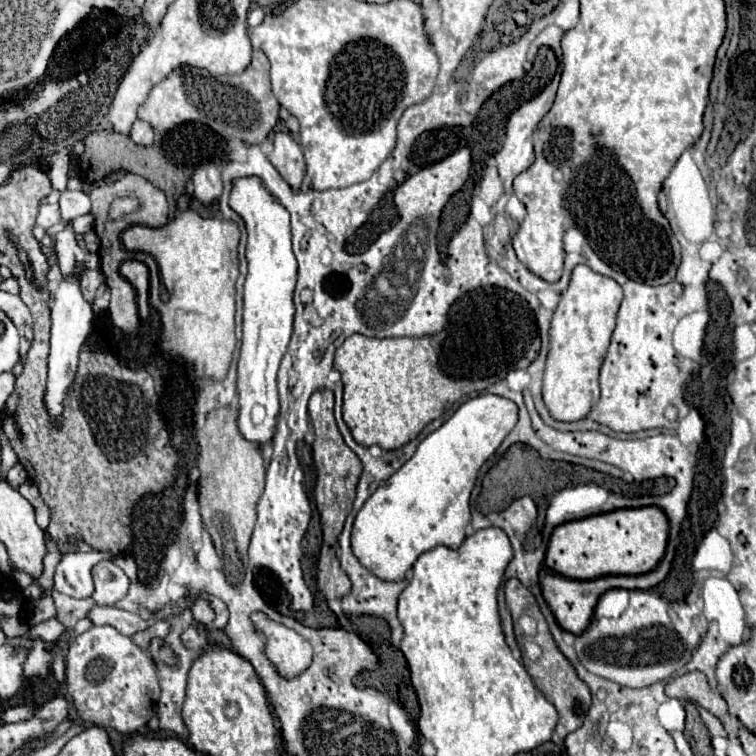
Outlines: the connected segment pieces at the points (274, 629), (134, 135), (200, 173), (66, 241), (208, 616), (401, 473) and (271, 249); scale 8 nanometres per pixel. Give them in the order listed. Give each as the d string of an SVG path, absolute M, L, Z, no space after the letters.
M253 614L257 630L265 636L267 658L277 666L285 678L299 676L313 660L313 648L295 630L269 620L263 614Z
M137 120L137 122L133 124L133 128L131 128L129 138L131 138L135 144L139 144L139 146L151 146L151 144L153 144L153 130L151 130L151 126L149 126L147 122Z
M201 164L193 174L193 188L195 188L193 194L201 204L209 206L209 204L217 202L223 192L223 182L221 182L221 174L219 174L217 166Z
M67 226L55 236L55 246L57 246L57 258L59 258L59 268L61 274L67 278L67 274L73 274L75 266L83 266L85 270L99 268L99 254L97 252L87 252L77 246L73 228Z
M197 600L197 602L193 604L191 612L193 612L193 620L195 620L199 626L205 626L205 628L207 628L207 626L213 624L215 614L213 614L213 608L209 606L209 602L205 602L205 600Z
M481 394L463 402L441 428L421 440L411 460L407 460L387 482L383 482L359 510L351 532L351 548L357 560L383 580L403 580L405 572L413 566L419 554L435 546L447 546L453 550L459 548L465 538L465 526L471 520L469 500L477 474L513 430L517 414L519 410L513 400L497 394Z
M241 178L235 180L233 192L229 198L229 206L243 218L247 228L247 264L249 274L245 280L243 290L243 338L241 338L241 356L237 364L237 392L239 392L239 418L237 426L243 438L255 442L263 448L267 442L273 440L277 430L277 416L279 416L279 394L277 394L277 368L287 350L291 332L293 332L293 288L297 282L297 260L291 252L291 230L289 230L289 212L263 188L261 180L257 178Z

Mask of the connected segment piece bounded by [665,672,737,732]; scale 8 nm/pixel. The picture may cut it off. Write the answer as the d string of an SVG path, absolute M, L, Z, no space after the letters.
M687 672L687 674L683 674L683 676L677 676L677 678L665 688L665 694L667 694L669 698L679 698L679 700L689 700L689 702L693 702L693 704L699 704L699 706L703 706L705 710L709 710L711 714L715 714L715 716L721 720L721 724L725 726L727 732L737 730L737 726L735 726L737 722L729 716L725 700L721 698L719 692L711 690L705 674Z

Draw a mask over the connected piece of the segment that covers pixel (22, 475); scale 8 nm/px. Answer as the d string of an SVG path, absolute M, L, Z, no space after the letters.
M19 462L9 470L5 478L5 480L15 489L18 489L27 479L27 472Z

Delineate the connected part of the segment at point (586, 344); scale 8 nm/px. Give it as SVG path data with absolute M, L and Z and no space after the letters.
M583 264L573 270L569 288L561 294L549 328L549 354L543 378L543 400L555 420L581 420L597 404L599 368L607 354L621 300L623 290L613 278L597 274Z

